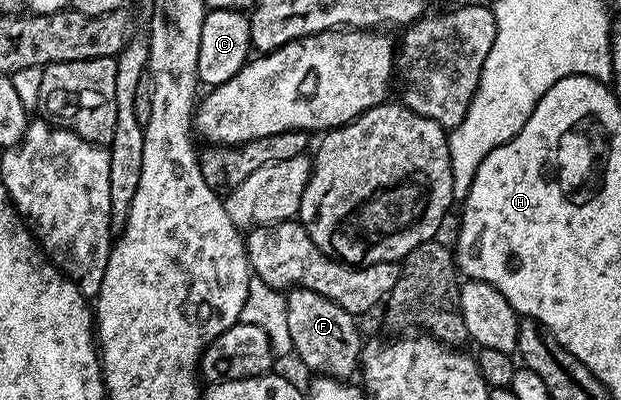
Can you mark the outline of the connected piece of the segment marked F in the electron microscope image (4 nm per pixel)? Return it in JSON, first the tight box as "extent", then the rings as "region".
{"extent":[286,288,363,379],"region":[[[294,288],[288,291],[286,304],[291,344],[307,368],[317,376],[352,379],[352,374],[358,373],[361,364],[363,345],[363,337],[357,331],[358,319],[327,296],[319,296],[319,292],[310,290]]]}

